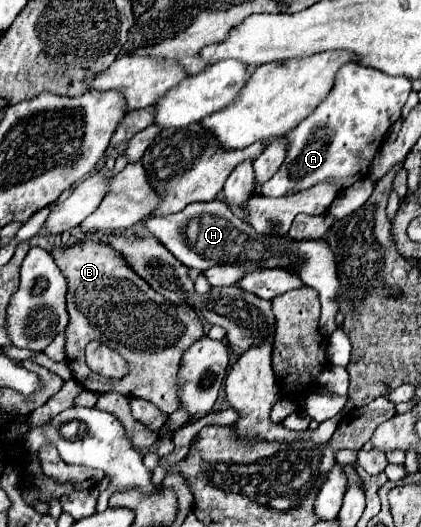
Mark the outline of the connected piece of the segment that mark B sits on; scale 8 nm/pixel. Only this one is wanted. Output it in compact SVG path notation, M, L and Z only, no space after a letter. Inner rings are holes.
M82 238L78 246L66 248L66 250L54 250L52 258L60 272L68 280L68 314L70 324L66 328L66 362L74 374L74 378L92 392L104 394L104 392L120 392L128 398L144 398L152 404L156 404L164 414L172 414L178 408L178 394L176 394L176 376L178 366L184 356L184 352L202 338L202 322L198 320L196 312L190 306L172 306L162 294L154 292L132 268L124 266L124 258L120 252L116 252L110 246L102 246L90 238ZM100 340L102 344L110 346L112 350L118 350L130 364L130 374L122 380L104 378L100 374L94 374L90 368L84 368L84 348L88 342Z

